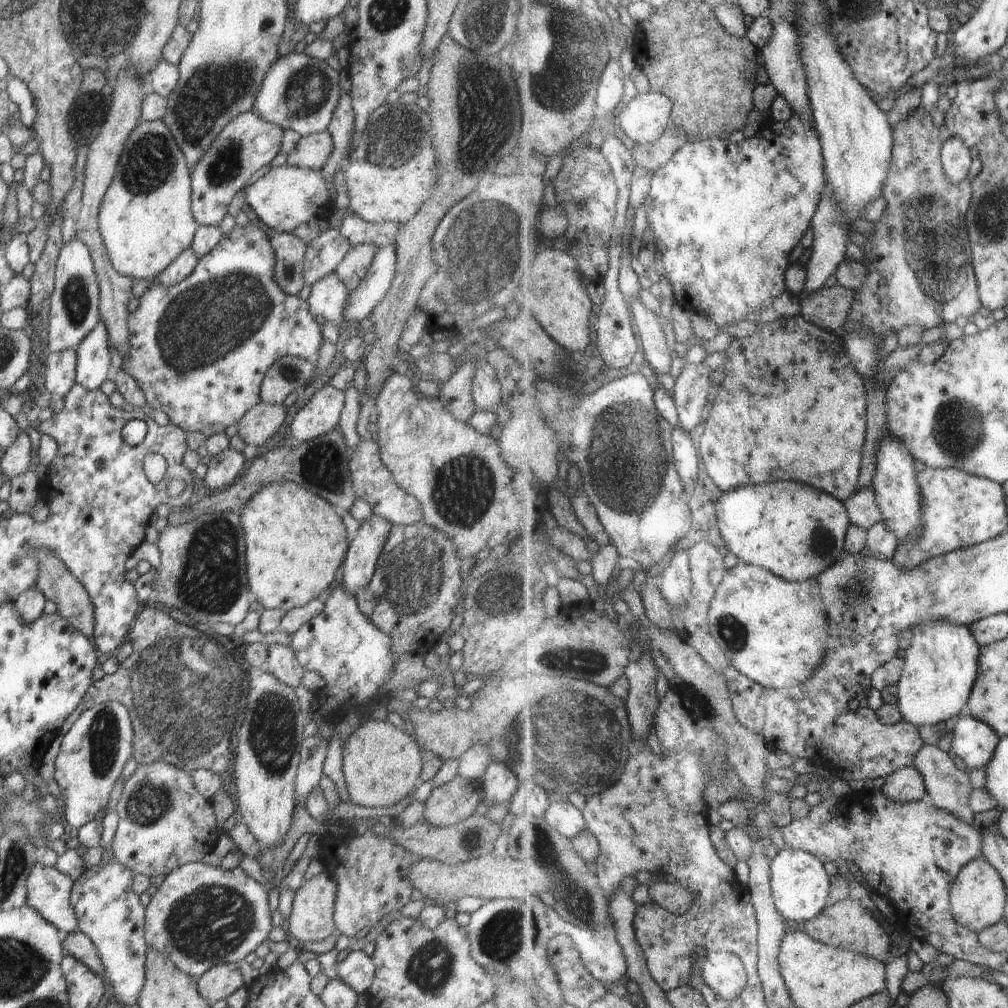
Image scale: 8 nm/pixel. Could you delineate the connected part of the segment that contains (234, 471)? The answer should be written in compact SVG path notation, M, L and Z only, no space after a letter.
M230 446L226 450L222 450L220 454L212 456L207 463L208 469L203 478L206 491L215 492L236 482L236 478L238 478L246 461L243 453Z

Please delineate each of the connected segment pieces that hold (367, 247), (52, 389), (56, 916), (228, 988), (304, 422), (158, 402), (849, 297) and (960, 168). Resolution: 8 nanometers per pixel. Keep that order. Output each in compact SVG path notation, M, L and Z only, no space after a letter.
M374 244L351 245L350 250L335 270L336 276L344 282L349 292L352 292L368 274L376 252L378 252L378 246Z
M75 349L49 353L41 370L41 382L53 396L63 398L75 384Z
M36 863L26 879L27 905L46 922L68 935L79 931L74 909L69 901L73 880L56 867Z
M236 963L216 964L197 979L200 996L211 1004L226 1000L243 985L243 976Z
M330 384L324 385L293 416L290 430L296 443L308 442L334 430L343 408L344 393Z
M248 222L246 226L237 225L232 232L223 234L222 240L208 254L199 258L194 272L188 278L172 286L154 284L140 296L138 307L128 316L128 354L122 358L121 369L139 384L148 404L148 410L162 410L168 416L169 422L181 428L185 433L200 432L204 436L210 437L212 434L224 432L228 426L236 424L250 408L261 401L261 380L276 359L284 358L284 356L296 356L296 358L308 360L316 365L323 341L321 326L312 316L307 301L298 295L284 294L280 290L278 284L274 282L274 266L276 266L275 254L269 237L257 225Z
M832 282L807 296L803 301L803 315L823 329L838 333L852 312L854 298L858 298L857 291Z
M951 136L943 146L944 168L947 169L948 178L956 184L971 179L972 154L970 146L962 136Z

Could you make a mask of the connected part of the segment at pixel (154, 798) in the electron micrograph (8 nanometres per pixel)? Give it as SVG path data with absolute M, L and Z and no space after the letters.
M168 762L138 766L140 770L132 772L132 778L128 778L124 784L116 806L118 824L110 848L113 856L120 864L130 868L134 875L144 875L148 878L166 876L184 864L202 862L204 856L216 848L218 840L224 837L224 829L219 827L211 801L196 790L190 773Z

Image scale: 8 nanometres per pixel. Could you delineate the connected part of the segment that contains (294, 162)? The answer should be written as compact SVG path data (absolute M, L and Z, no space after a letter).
M326 130L301 137L297 148L287 154L287 163L298 168L321 170L334 150L334 142Z

